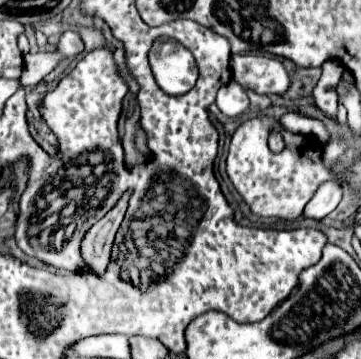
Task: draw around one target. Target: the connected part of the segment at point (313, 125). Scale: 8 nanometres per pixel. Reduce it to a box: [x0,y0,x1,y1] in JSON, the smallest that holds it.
[280,113,328,143]

